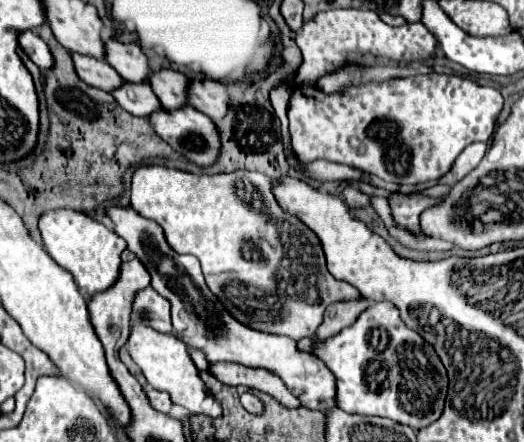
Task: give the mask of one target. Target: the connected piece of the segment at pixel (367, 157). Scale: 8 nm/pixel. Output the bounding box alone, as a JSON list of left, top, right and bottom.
[290,75,504,183]

